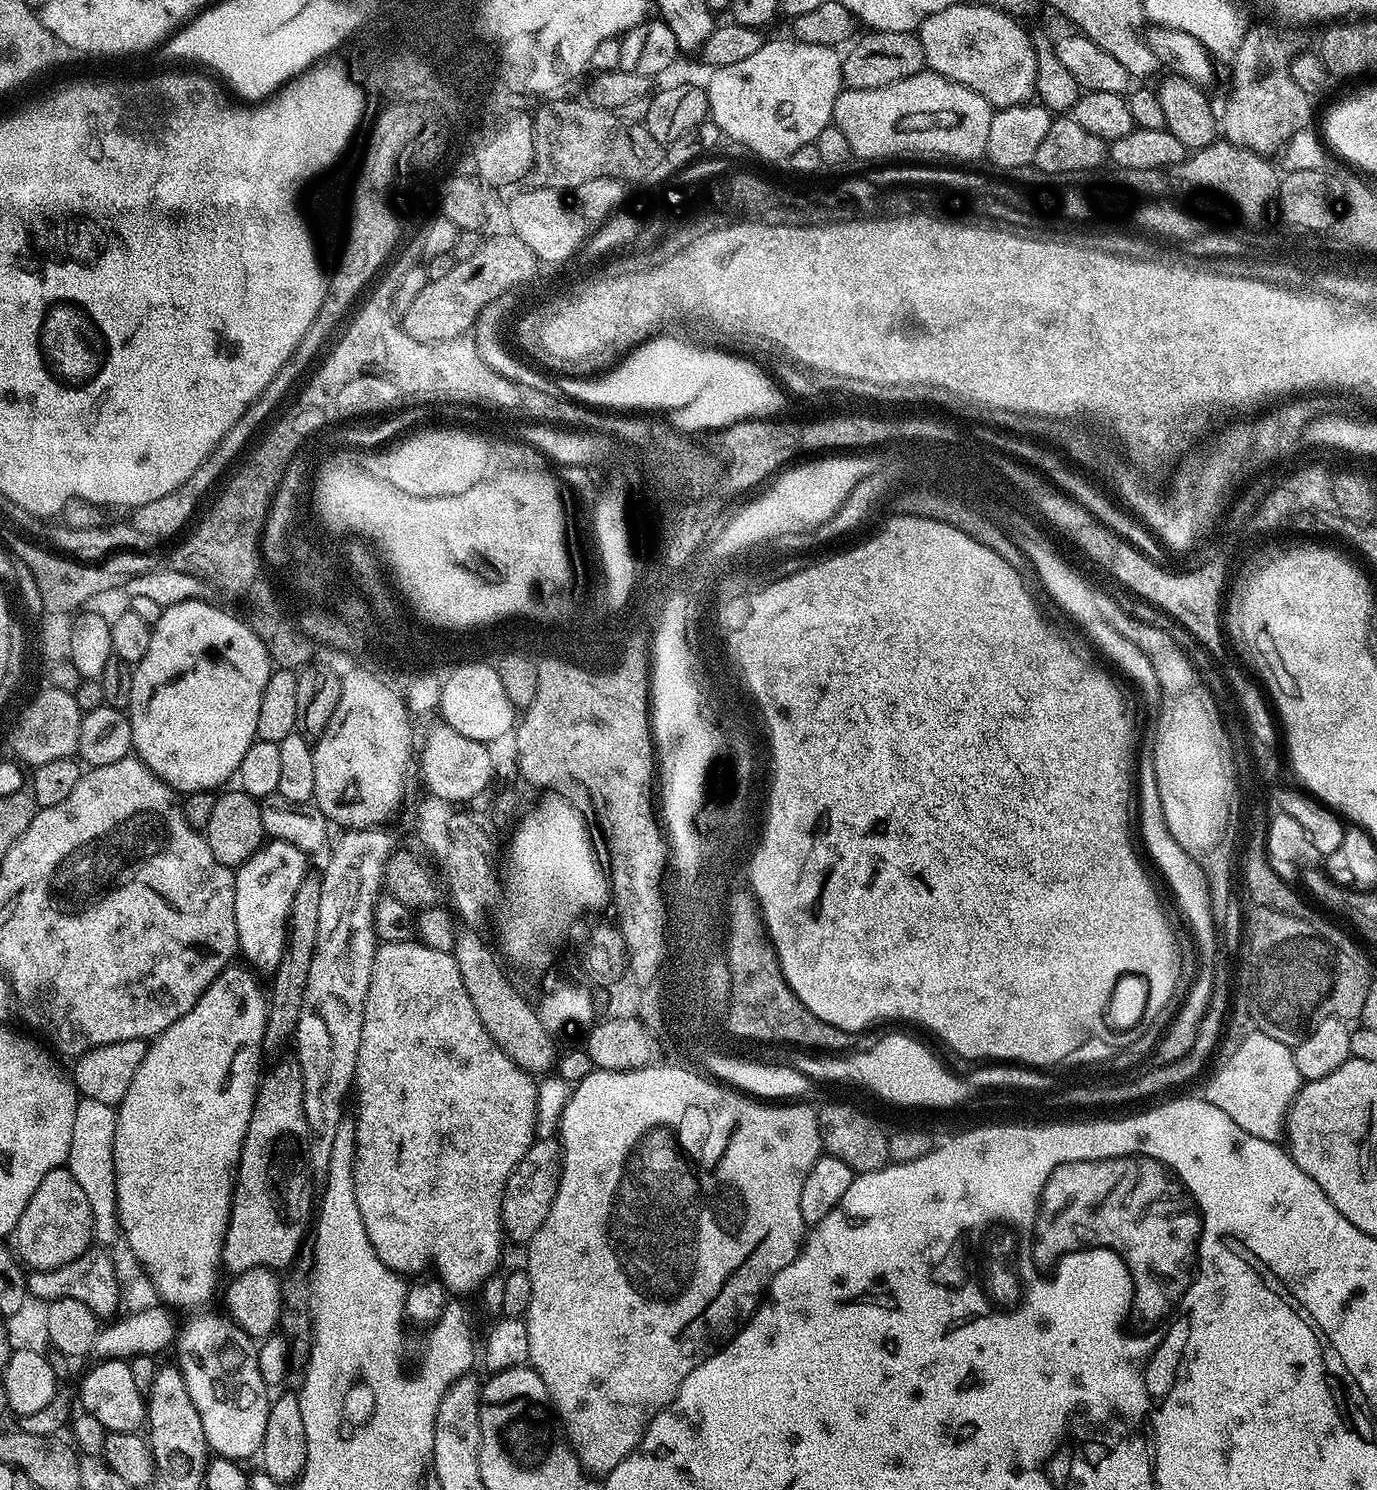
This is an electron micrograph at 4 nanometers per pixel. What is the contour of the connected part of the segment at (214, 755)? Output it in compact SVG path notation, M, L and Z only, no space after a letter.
M191 600L190 602L178 602L174 606L165 608L158 618L158 622L152 625L152 637L150 646L146 646L146 658L139 660L132 668L133 690L130 691L130 700L126 709L126 715L132 727L132 747L138 759L177 793L212 794L223 789L227 785L224 783L235 777L238 766L246 755L246 750L250 750L250 746L256 740L258 706L262 706L262 690L266 690L266 682L272 677L274 671L272 659L268 657L268 647L260 641L260 635L256 633L251 623L244 621L243 624L238 617L231 616L230 613L223 612L220 608L212 607L216 606L209 601Z

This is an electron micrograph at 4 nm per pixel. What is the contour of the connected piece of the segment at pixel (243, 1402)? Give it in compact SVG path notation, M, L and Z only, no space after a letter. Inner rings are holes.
M204 1312L201 1316L186 1321L184 1329L181 1332L179 1329L174 1340L175 1363L184 1375L190 1398L194 1398L198 1418L202 1418L202 1430L206 1430L208 1447L217 1457L226 1460L244 1462L247 1456L255 1457L261 1451L270 1405L270 1388L258 1370L257 1347L257 1341L247 1336L235 1321L227 1315L215 1316L212 1312Z

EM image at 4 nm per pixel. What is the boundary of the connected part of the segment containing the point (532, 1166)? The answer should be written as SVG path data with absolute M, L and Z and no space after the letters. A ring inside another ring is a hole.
M538 1138L526 1150L522 1162L510 1174L504 1187L504 1197L500 1207L500 1219L504 1222L504 1230L509 1241L527 1242L534 1238L538 1226L546 1222L546 1214L550 1214L550 1206L556 1197L560 1185L560 1161L562 1149L556 1138Z

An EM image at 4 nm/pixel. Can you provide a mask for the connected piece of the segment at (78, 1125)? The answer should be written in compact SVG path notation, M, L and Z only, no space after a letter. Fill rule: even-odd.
M77 1099L74 1110L74 1127L70 1138L67 1169L74 1174L74 1182L82 1186L86 1202L92 1211L92 1231L101 1245L108 1246L118 1236L116 1218L116 1171L114 1170L114 1134L116 1108L106 1102ZM101 1240L101 1241L100 1241Z

